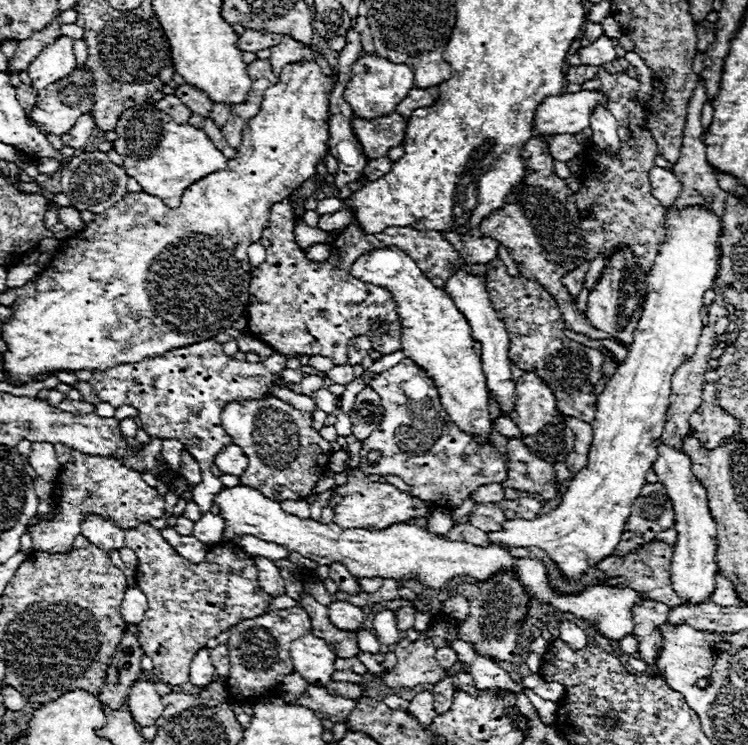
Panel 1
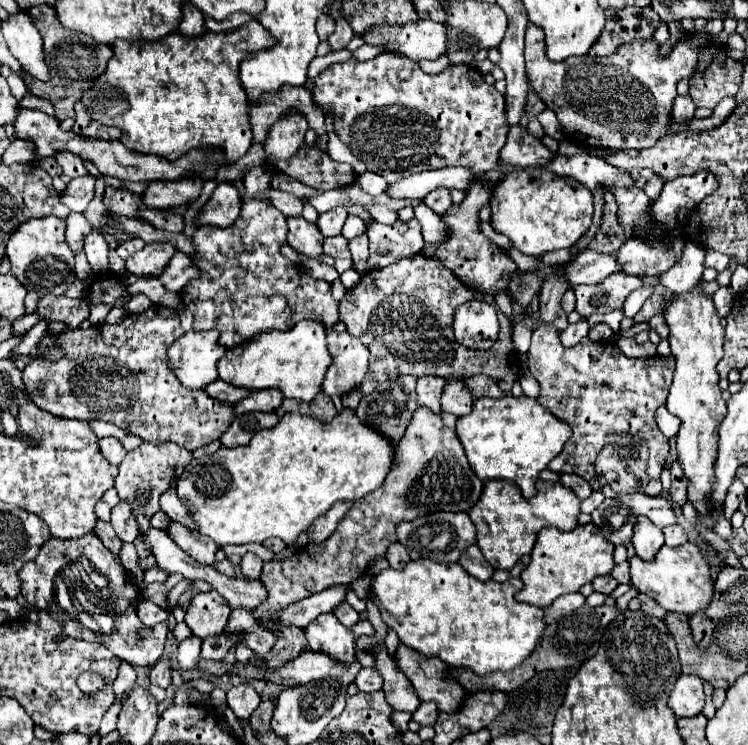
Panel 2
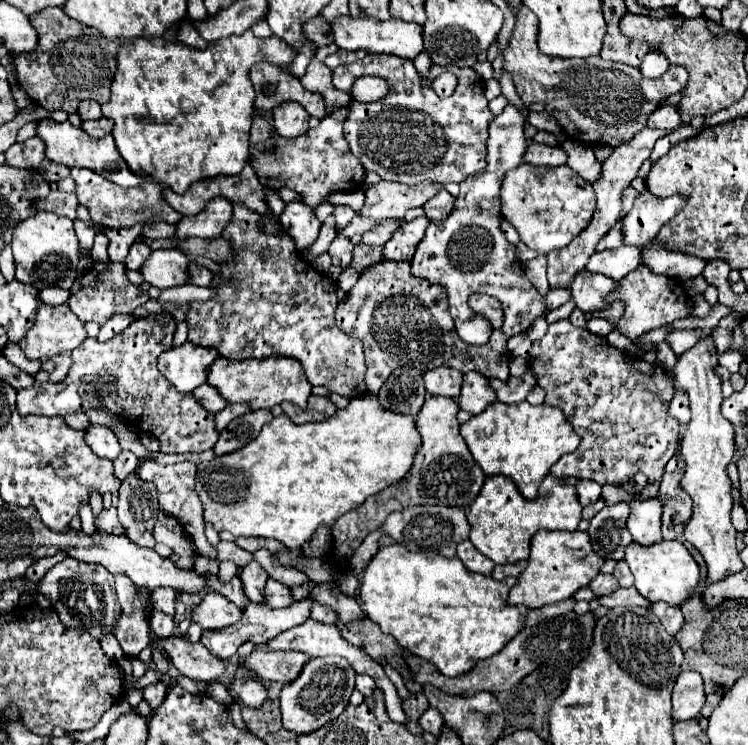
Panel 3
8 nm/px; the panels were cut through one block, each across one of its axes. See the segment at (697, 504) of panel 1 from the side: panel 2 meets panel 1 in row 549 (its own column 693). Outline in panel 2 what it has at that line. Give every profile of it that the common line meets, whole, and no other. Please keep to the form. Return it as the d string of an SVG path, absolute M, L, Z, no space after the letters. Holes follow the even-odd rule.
M682 674L676 680L676 686L668 700L672 712L676 718L696 716L704 708L704 690L702 690L702 678L700 676L688 676Z

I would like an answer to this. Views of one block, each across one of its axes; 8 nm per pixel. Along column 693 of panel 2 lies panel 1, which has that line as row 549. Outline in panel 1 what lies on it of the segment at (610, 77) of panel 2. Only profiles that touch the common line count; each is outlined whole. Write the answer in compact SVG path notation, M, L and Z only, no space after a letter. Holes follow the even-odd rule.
M72 450L70 452L70 460L66 464L62 464L58 478L54 480L54 488L60 490L60 496L54 502L54 516L50 520L40 520L34 530L32 530L32 542L34 542L34 550L48 550L48 552L56 552L56 554L68 554L74 550L74 538L82 532L82 522L86 514L94 514L100 518L108 518L112 520L118 528L136 528L136 524L142 522L150 522L152 518L162 518L164 516L164 498L158 496L156 488L150 488L140 472L134 472L126 466L122 466L118 460L112 458L102 458L102 456L84 456L82 452Z

